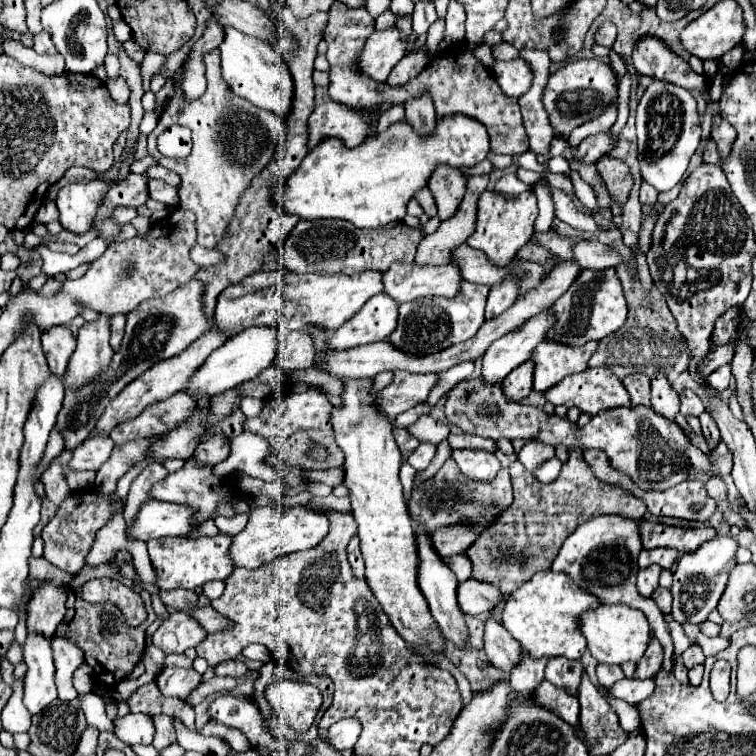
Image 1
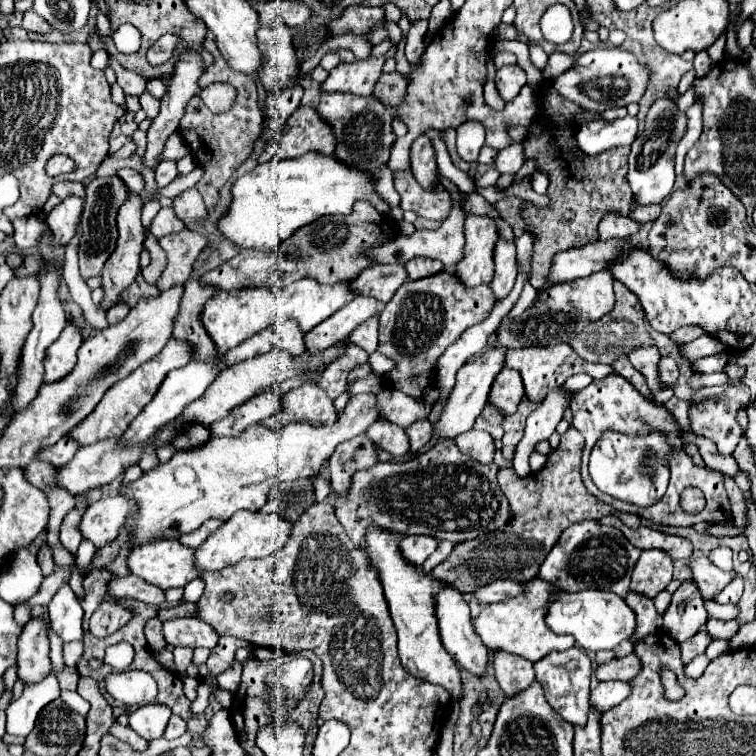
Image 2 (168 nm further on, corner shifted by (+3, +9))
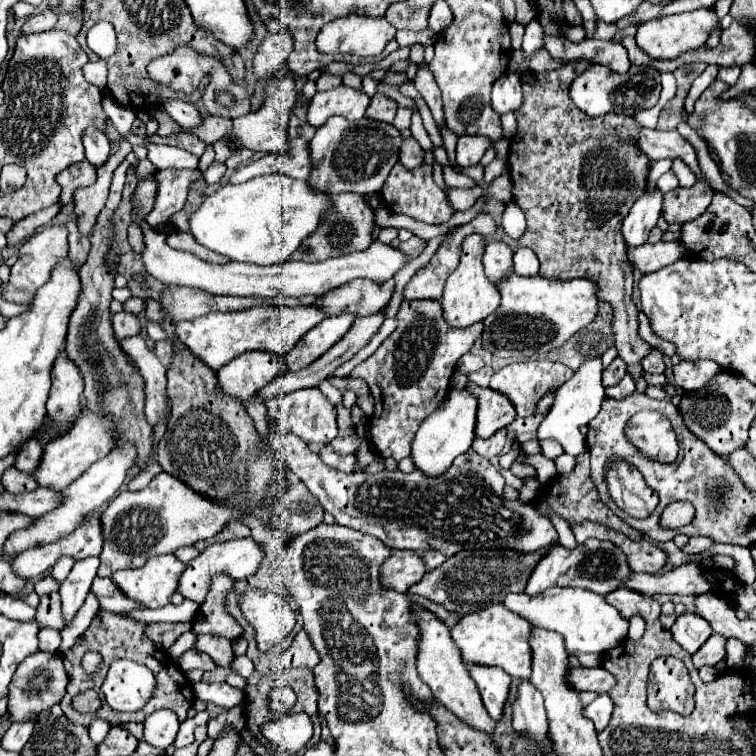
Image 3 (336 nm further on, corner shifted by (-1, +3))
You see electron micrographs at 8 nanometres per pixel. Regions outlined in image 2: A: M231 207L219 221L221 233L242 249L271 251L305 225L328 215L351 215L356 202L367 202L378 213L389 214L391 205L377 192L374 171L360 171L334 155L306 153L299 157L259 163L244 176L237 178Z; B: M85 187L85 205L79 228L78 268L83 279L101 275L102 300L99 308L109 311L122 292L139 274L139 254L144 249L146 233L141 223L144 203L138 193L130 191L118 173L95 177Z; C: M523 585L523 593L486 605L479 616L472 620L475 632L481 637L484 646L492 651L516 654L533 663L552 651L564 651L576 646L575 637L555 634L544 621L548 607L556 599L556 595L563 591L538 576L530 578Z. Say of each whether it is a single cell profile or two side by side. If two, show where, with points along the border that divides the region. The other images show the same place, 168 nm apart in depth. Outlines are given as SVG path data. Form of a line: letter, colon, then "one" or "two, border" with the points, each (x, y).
A: one
B: two, border (130, 191), (117, 212), (115, 247), (102, 265), (101, 274)
C: one

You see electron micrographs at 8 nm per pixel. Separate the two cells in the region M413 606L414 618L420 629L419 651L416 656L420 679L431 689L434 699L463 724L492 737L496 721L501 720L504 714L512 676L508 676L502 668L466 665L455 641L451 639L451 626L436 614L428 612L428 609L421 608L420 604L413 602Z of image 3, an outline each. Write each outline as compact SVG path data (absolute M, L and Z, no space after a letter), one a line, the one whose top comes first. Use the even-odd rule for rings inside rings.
M413 602L413 606L414 618L420 629L419 651L416 656L416 668L420 679L431 689L434 699L443 704L443 707L453 713L463 724L468 724L470 728L492 737L496 721L493 721L487 713L479 689L471 678L469 667L463 662L459 648L451 639L451 626L436 614L428 612L428 609L421 608L420 604Z
M469 664L468 667L487 713L493 721L501 720L509 696L512 676L508 676L502 668L481 667L477 664Z

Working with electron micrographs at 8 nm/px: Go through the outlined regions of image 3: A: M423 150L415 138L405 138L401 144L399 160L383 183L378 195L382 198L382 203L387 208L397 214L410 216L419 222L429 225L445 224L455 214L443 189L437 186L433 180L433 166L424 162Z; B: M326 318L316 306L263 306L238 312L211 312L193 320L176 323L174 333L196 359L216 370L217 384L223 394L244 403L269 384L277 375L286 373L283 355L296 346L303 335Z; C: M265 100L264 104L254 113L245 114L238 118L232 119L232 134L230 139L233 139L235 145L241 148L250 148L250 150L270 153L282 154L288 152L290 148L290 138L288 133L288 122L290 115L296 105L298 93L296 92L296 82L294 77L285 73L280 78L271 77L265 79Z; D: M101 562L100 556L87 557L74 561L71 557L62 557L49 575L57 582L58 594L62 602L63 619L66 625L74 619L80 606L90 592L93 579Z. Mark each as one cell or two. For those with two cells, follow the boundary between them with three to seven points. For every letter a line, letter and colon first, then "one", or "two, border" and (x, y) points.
A: two, border (397, 161), (404, 167), (409, 168), (424, 163)
B: two, border (282, 355), (260, 350), (249, 350), (235, 356), (216, 371)
C: one
D: two, border (75, 561), (69, 569), (66, 578), (58, 585)

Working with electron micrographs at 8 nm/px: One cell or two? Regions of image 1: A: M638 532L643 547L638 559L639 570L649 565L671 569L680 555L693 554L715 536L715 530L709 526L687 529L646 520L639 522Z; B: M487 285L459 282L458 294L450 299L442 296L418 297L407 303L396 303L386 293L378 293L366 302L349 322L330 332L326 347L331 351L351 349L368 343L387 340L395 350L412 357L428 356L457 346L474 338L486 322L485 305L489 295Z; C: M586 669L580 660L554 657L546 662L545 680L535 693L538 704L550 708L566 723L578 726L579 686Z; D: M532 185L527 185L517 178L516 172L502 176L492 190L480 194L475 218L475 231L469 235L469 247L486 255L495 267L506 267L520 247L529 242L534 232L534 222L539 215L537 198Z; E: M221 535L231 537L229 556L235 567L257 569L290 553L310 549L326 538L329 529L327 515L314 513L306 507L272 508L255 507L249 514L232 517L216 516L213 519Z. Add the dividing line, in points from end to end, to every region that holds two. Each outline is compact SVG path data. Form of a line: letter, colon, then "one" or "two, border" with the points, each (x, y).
A: two, border (643, 550), (663, 546), (674, 548), (680, 554)
B: two, border (399, 304), (397, 321), (394, 328), (386, 336), (387, 339)
C: two, border (545, 680), (556, 686), (561, 686), (576, 698)
D: two, border (491, 190), (497, 195), (503, 196), (512, 196), (524, 190), (532, 191)
E: two, border (249, 514), (246, 524), (231, 538)

